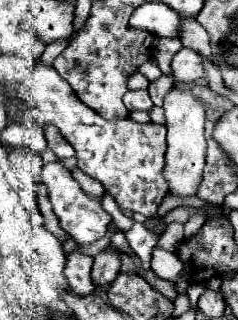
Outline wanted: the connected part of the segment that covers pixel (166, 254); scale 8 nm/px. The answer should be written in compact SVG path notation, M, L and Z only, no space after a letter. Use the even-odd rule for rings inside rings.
M155 247L151 269L157 277L171 281L177 287L179 295L187 293L189 285L187 285L187 281L183 281L183 261L179 261L179 257L175 257L175 253Z

